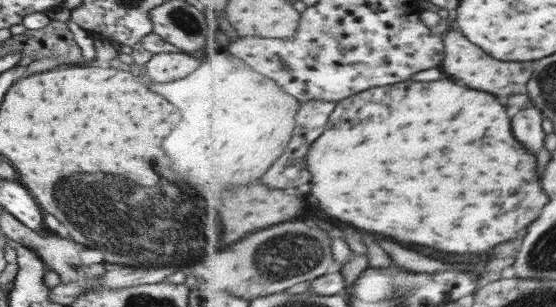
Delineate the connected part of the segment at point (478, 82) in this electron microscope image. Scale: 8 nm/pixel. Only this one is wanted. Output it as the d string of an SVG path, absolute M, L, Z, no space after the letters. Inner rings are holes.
M446 30L443 34L443 42L447 46L443 70L459 80L463 80L467 86L475 90L487 90L493 94L527 94L527 82L533 76L533 64L531 62L501 62L497 58L491 58L483 48L473 44L463 36L459 30Z

